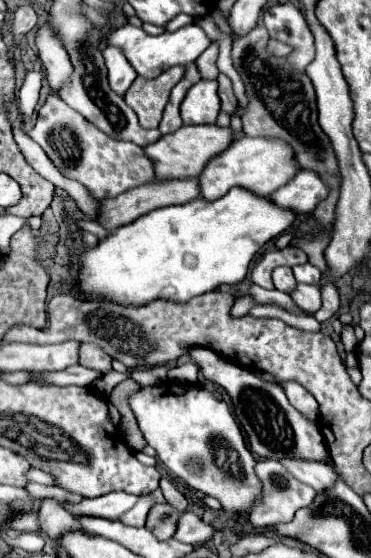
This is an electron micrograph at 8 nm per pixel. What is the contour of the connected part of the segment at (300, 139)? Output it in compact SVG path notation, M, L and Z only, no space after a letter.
M258 24L246 36L232 34L232 62L244 80L246 96L248 96L248 106L242 110L244 134L286 140L290 146L294 146L300 168L302 170L312 168L324 178L324 182L328 182L330 194L314 210L314 218L326 226L326 224L332 224L336 198L338 198L338 186L340 186L336 154L328 142L328 136L318 124L316 94L314 94L310 78L306 76L304 70L294 70L286 58L272 56L266 50L268 40L270 36L262 24Z

